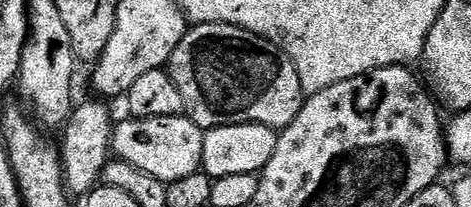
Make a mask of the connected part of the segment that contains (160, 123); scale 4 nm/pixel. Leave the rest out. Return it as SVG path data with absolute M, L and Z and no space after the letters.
M185 115L150 119L125 117L121 124L114 126L111 151L116 158L135 165L135 169L143 169L143 173L151 173L151 177L168 185L202 170L204 140L205 132Z

